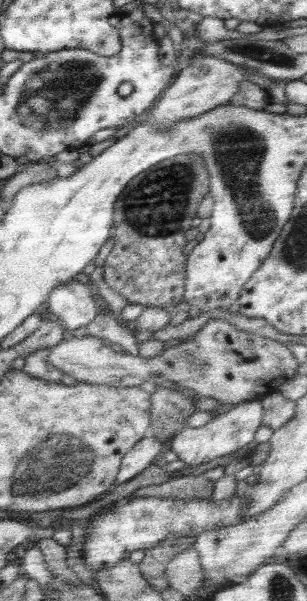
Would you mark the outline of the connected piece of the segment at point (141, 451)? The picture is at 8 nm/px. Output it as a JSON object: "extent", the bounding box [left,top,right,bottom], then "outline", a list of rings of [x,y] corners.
{"extent":[115,436,165,484],"outline":[[[145,436],[131,448],[122,459],[115,484],[123,484],[148,468],[155,457],[165,449],[165,444],[155,436]]]}

